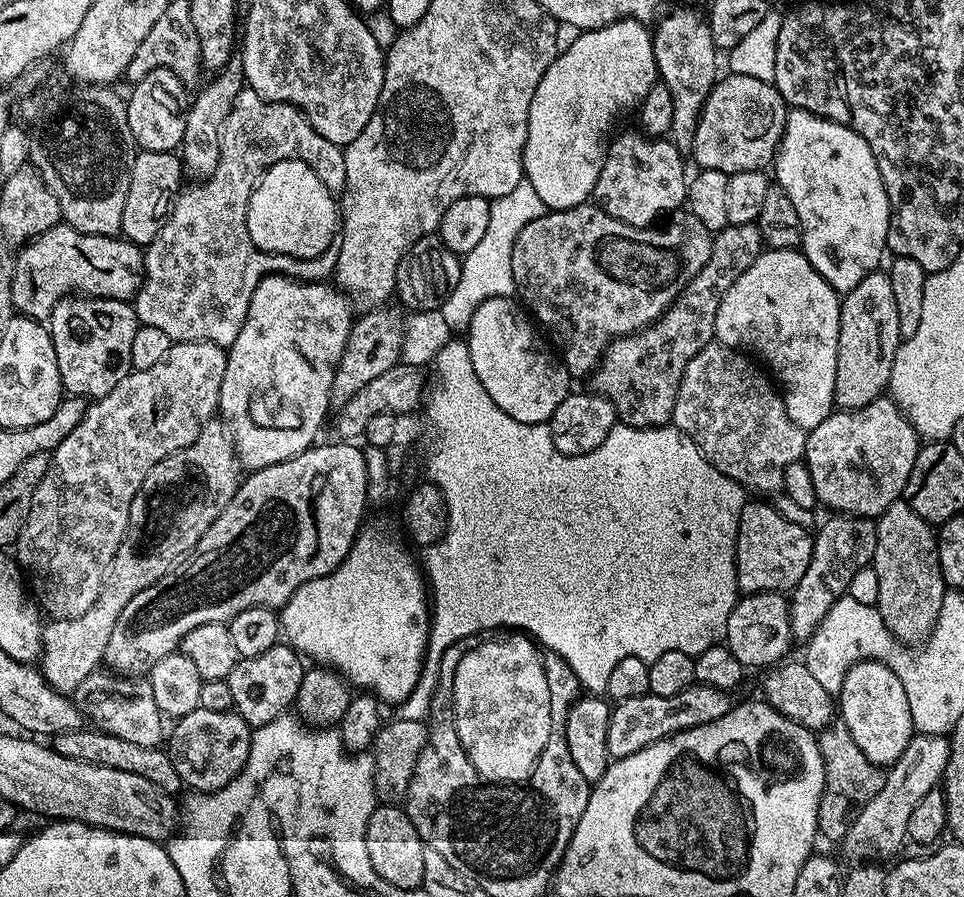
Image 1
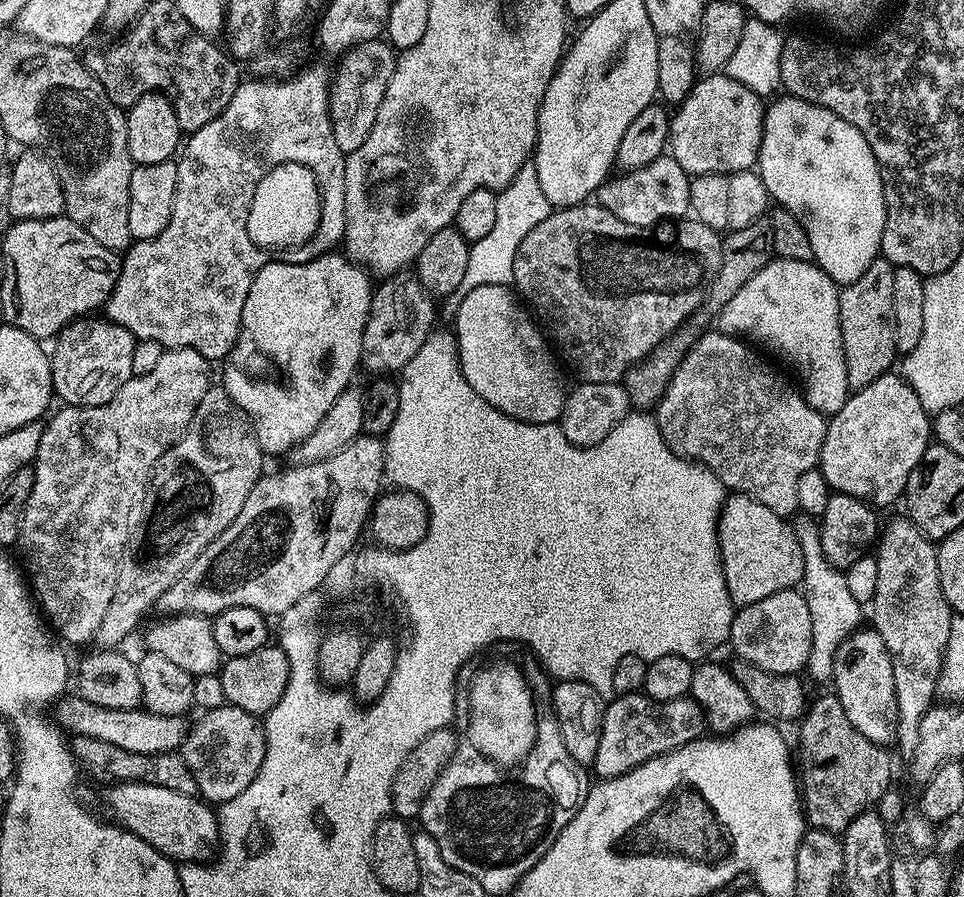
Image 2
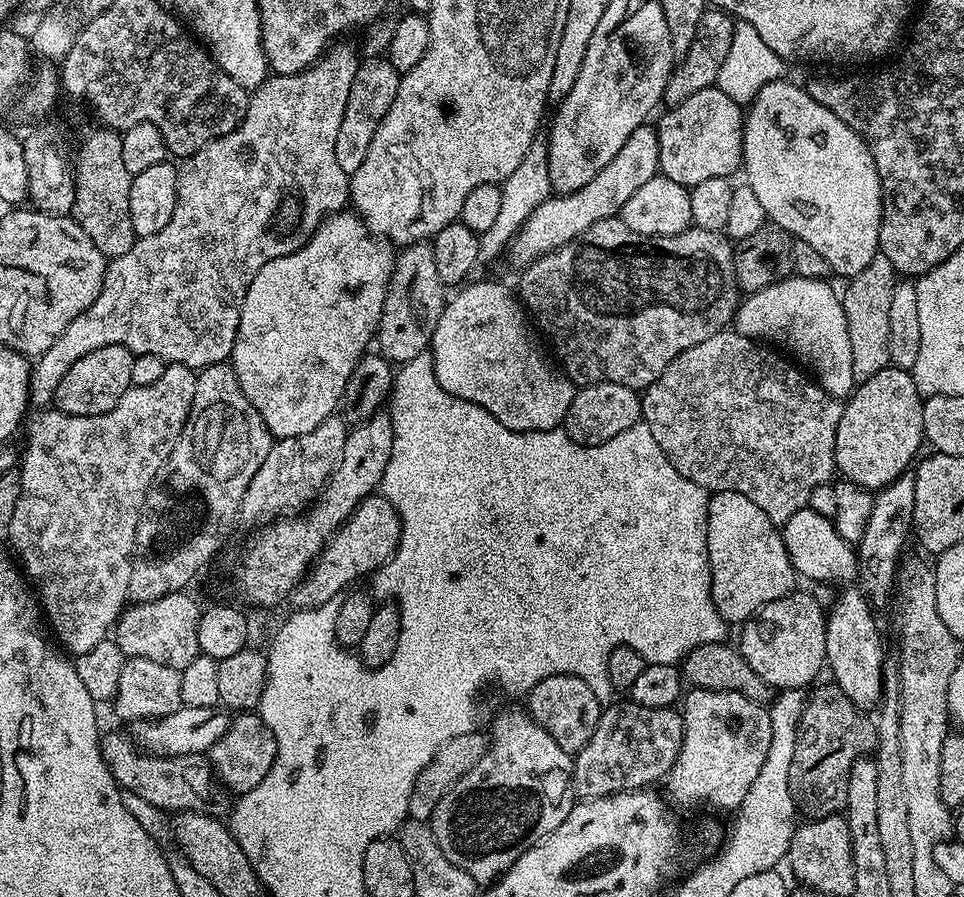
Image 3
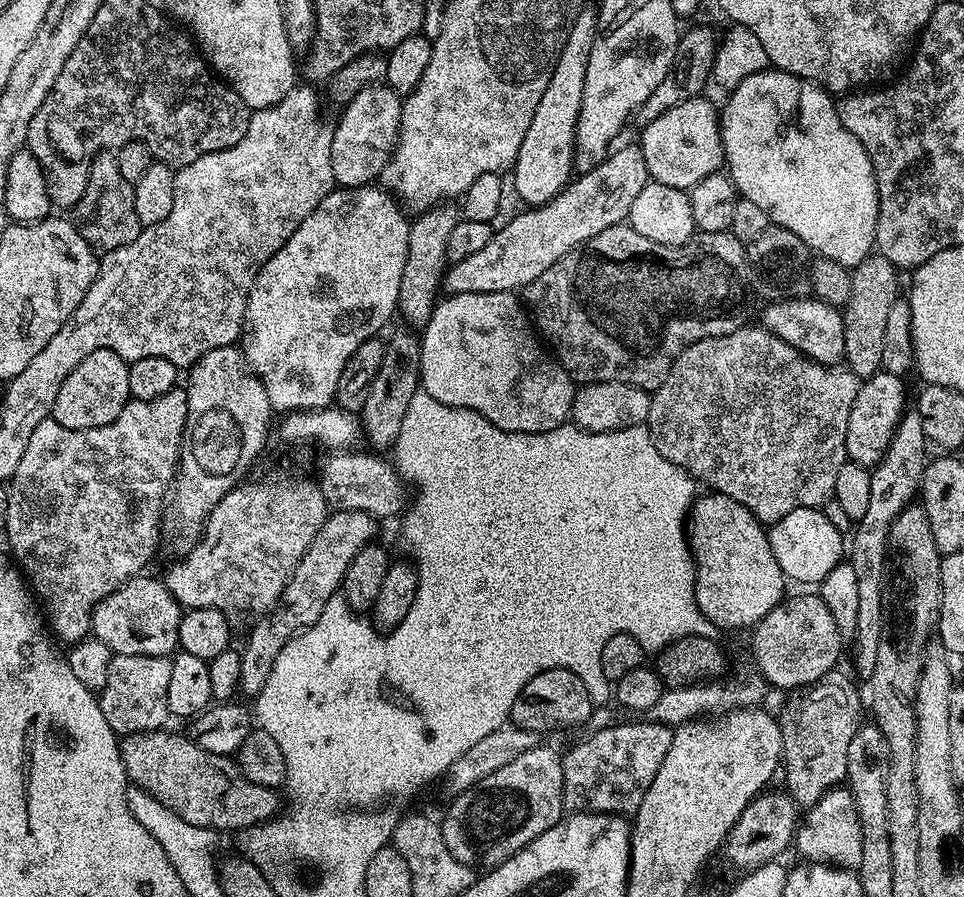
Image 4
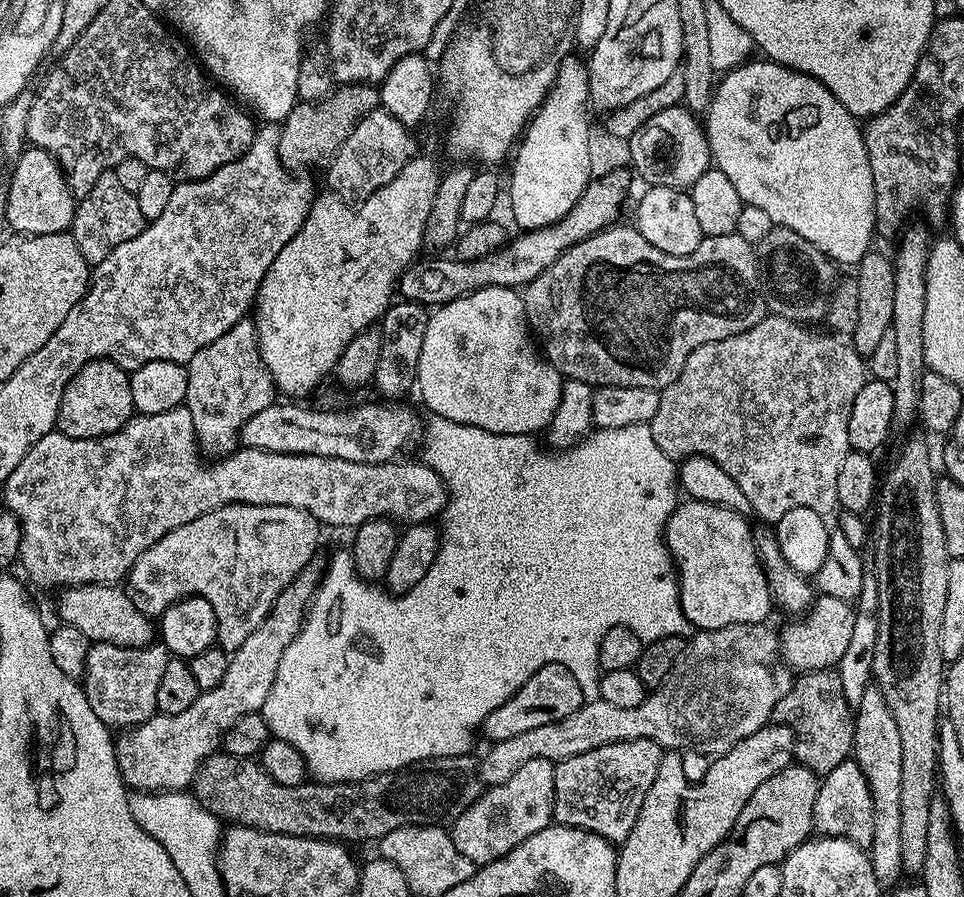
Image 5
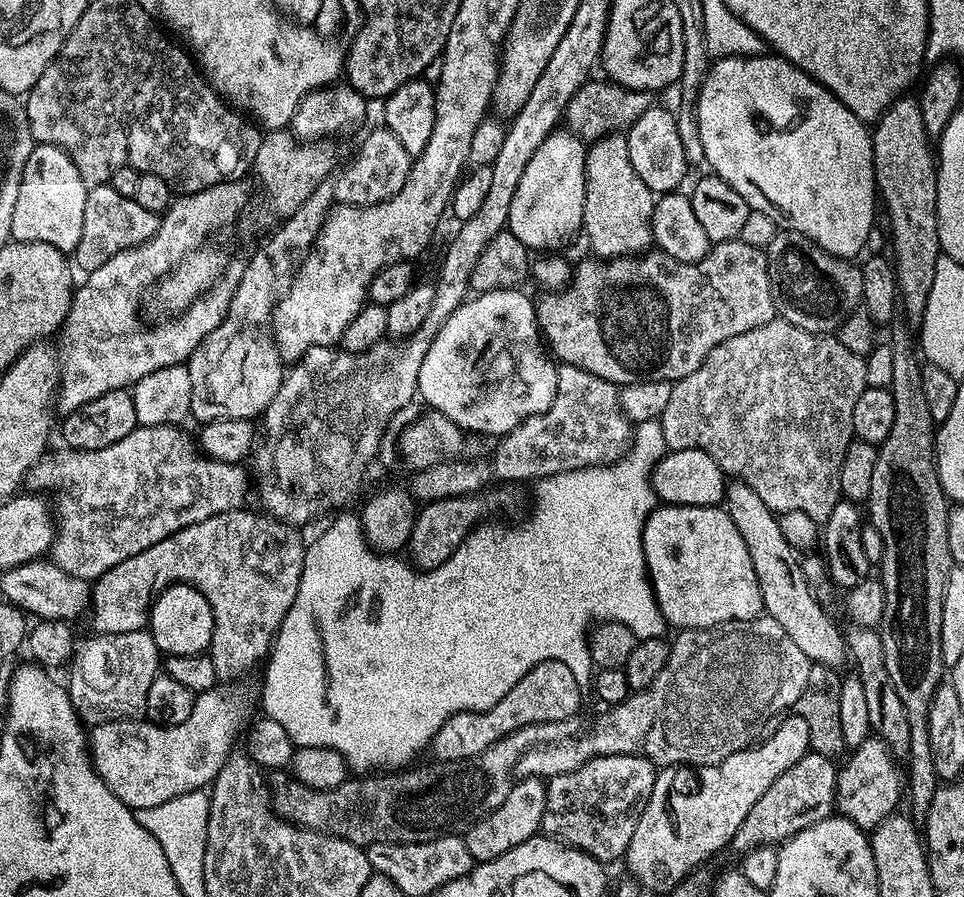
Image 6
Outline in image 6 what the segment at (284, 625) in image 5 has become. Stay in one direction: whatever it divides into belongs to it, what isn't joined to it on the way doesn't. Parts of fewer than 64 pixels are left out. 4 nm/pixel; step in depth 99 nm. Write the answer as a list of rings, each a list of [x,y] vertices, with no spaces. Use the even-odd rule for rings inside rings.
[[[217,686],[199,693],[193,702],[193,709],[187,715],[186,720],[177,724],[155,724],[147,718],[129,718],[126,720],[105,720],[95,725],[96,729],[91,729],[90,735],[87,737],[88,750],[93,768],[96,773],[102,778],[102,782],[106,782],[106,786],[110,786],[112,795],[116,797],[119,803],[123,804],[125,809],[137,810],[144,807],[158,806],[164,802],[170,801],[172,798],[178,798],[179,795],[184,795],[190,791],[198,791],[207,789],[215,780],[216,776],[222,770],[222,766],[228,760],[234,750],[232,742],[236,738],[236,734],[240,730],[240,723],[244,720],[244,700],[240,697],[240,692],[236,686]]]

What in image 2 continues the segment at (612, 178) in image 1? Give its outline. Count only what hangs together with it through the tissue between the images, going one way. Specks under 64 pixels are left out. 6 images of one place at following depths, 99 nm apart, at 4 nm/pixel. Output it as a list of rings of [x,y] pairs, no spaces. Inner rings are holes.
[[[671,154],[660,156],[654,162],[635,168],[621,177],[621,180],[613,179],[600,187],[598,202],[610,210],[610,214],[622,218],[622,222],[630,222],[630,226],[651,228],[653,224],[672,222],[689,215],[690,177]]]

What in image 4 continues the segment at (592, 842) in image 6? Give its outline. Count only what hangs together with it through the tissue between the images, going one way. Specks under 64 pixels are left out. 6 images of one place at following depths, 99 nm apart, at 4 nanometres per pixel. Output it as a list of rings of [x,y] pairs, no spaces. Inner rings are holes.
[[[628,718],[625,724],[613,722],[609,728],[597,728],[562,756],[562,802],[564,812],[601,812],[611,816],[631,817],[638,810],[642,798],[646,798],[646,790],[650,790],[650,782],[654,782],[654,774],[658,774],[658,766],[662,766],[662,758],[666,758],[666,750],[670,750],[673,729],[660,724],[651,718]]]

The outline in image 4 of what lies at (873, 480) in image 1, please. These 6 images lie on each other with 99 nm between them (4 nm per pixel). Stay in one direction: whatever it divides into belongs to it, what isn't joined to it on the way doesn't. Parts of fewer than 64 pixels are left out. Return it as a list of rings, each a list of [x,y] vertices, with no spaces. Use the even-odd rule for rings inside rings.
[[[883,370],[861,383],[854,406],[850,406],[850,422],[846,422],[846,454],[851,463],[861,464],[863,468],[871,470],[886,454],[894,438],[894,430],[906,411],[904,383],[901,377]]]

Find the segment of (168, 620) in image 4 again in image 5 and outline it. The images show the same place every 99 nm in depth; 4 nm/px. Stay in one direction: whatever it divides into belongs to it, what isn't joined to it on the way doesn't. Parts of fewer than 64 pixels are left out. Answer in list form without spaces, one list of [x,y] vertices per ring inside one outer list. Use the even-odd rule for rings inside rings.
[[[78,584],[65,587],[59,593],[60,601],[56,604],[56,612],[61,616],[59,619],[82,630],[82,634],[86,634],[90,642],[145,648],[154,640],[153,621],[136,607],[133,597],[121,588],[111,584]]]

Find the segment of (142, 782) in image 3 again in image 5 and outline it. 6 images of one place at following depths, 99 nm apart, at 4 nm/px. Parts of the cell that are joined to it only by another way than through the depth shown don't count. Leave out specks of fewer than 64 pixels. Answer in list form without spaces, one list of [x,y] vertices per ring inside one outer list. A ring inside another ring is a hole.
[[[217,754],[211,756],[200,767],[200,772],[194,781],[194,796],[218,821],[227,822],[229,825],[245,824],[248,828],[257,828],[260,832],[315,836],[322,840],[337,842],[349,842],[348,840],[379,842],[383,836],[390,834],[390,830],[398,830],[402,826],[452,825],[478,799],[482,791],[478,760],[474,757],[475,755],[469,754],[419,760],[417,764],[409,764],[406,768],[399,768],[397,772],[383,772],[380,776],[370,776],[366,780],[355,780],[345,784],[305,782],[298,786],[282,786],[274,782],[274,778],[270,778],[270,774],[266,774],[266,770],[260,767],[255,759]]]

